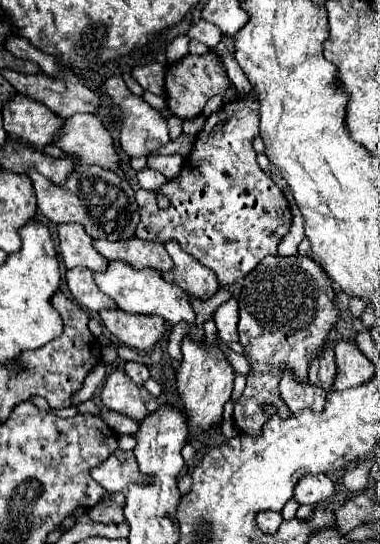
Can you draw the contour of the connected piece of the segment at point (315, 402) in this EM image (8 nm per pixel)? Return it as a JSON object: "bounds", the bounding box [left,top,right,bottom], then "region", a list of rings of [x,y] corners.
{"bounds":[281,370,327,412],"region":[[[283,370],[281,376],[281,396],[287,402],[291,412],[311,408],[313,412],[321,412],[325,406],[327,392],[311,382],[299,380],[291,370]]]}

